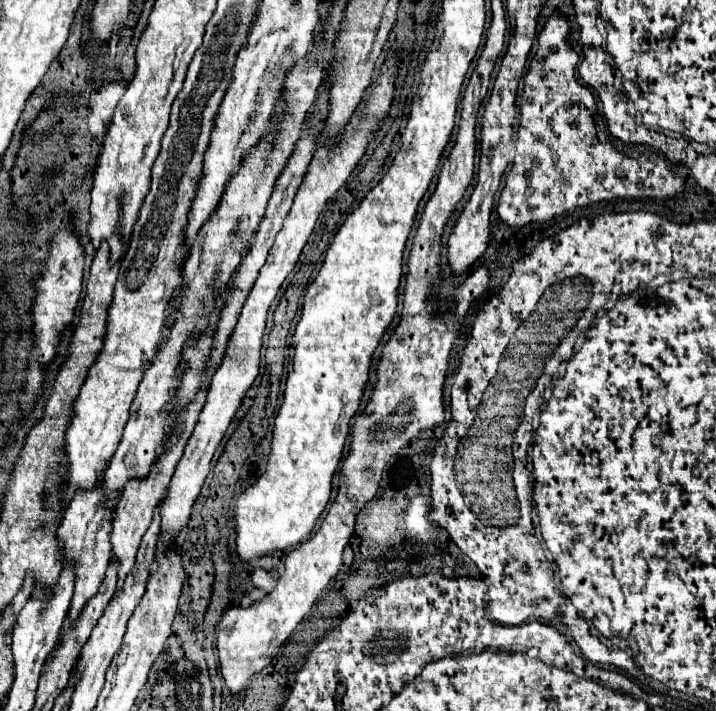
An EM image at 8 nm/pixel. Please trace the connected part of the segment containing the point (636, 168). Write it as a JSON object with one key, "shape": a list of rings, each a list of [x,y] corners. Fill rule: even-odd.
{"shape":[[[551,16],[545,22],[545,28],[539,32],[539,48],[535,58],[531,60],[529,72],[525,76],[523,96],[521,96],[521,126],[519,126],[519,146],[517,156],[511,166],[511,172],[505,174],[505,188],[499,200],[499,218],[507,226],[523,228],[529,222],[547,222],[553,216],[565,214],[579,206],[587,206],[593,202],[609,200],[609,198],[673,198],[683,190],[683,180],[675,176],[663,154],[647,152],[639,158],[629,158],[625,152],[605,150],[595,134],[597,106],[585,106],[585,102],[593,102],[593,94],[585,88],[577,76],[577,60],[579,56],[567,44],[569,20],[565,16]]]}

